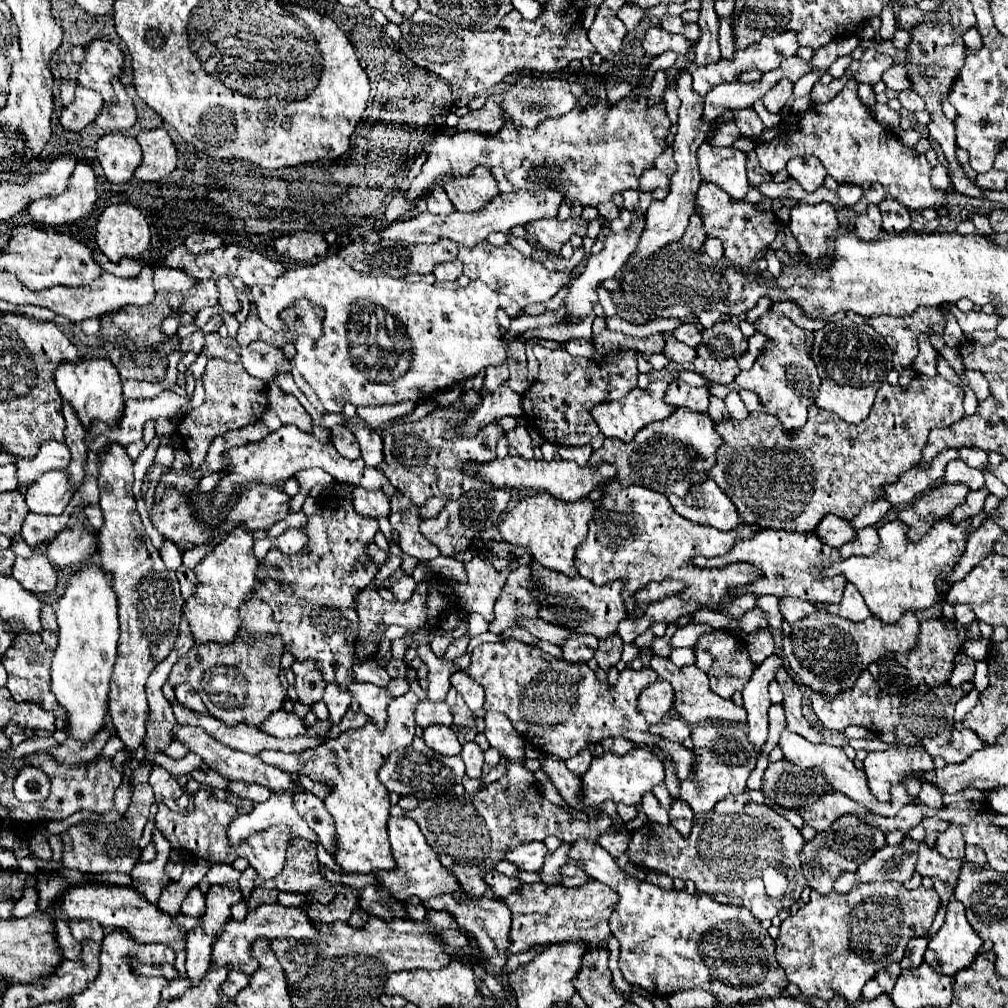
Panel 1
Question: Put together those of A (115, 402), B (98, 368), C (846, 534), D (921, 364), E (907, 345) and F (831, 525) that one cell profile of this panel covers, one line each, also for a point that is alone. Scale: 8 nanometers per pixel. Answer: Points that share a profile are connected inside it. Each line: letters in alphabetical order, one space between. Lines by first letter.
A B
C F
D
E

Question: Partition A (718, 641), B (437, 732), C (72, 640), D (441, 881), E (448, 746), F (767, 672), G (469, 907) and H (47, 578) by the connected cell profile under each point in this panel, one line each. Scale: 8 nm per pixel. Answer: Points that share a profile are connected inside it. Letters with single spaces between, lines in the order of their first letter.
A
B E
C
D
F
G
H

